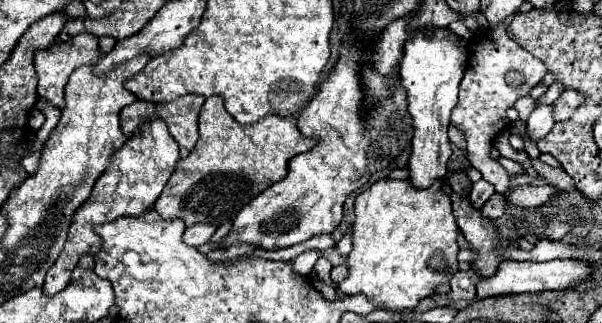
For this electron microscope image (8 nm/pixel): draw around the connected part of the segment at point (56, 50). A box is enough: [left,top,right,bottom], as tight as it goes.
[35,33,101,109]

